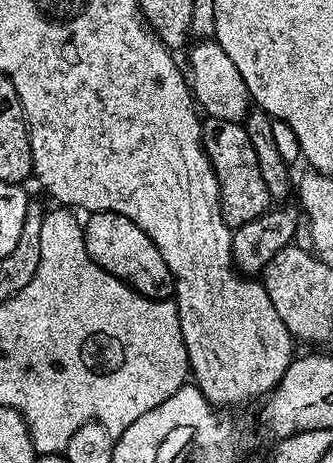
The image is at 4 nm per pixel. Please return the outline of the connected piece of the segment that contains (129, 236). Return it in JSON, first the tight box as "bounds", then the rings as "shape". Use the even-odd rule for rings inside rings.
{"bounds":[84,210,174,300],"shape":[[[98,210],[84,219],[85,243],[87,252],[99,268],[111,272],[120,282],[127,283],[144,298],[169,300],[174,297],[171,268],[167,268],[167,260],[163,260],[163,252],[155,248],[151,236],[147,236],[135,223],[127,220],[127,216],[119,216],[115,212]]]}

